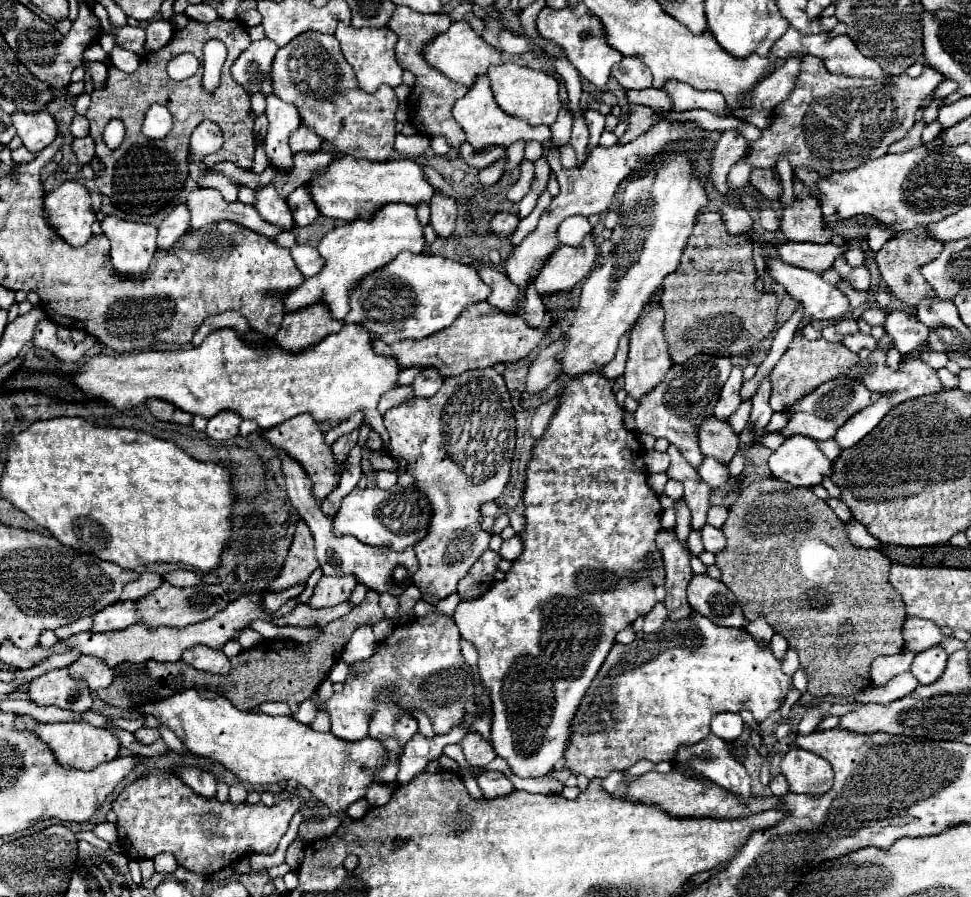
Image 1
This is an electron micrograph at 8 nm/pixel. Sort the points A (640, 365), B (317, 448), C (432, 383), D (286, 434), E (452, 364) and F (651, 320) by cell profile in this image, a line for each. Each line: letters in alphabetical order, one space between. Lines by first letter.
A F
B D
C
E

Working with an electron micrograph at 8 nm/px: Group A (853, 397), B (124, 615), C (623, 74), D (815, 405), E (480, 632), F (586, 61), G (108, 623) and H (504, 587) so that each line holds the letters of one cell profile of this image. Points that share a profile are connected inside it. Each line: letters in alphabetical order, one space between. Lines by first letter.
A D
B G
C
E H
F

